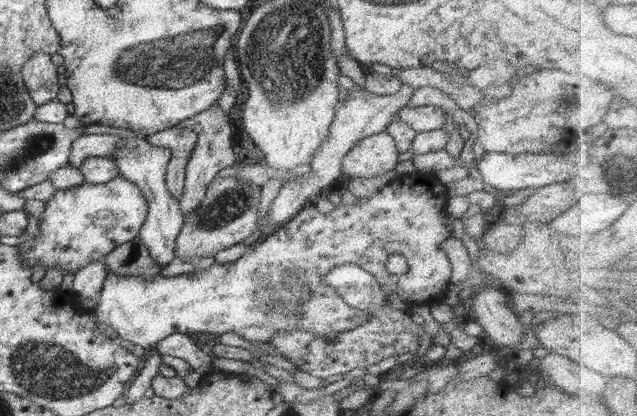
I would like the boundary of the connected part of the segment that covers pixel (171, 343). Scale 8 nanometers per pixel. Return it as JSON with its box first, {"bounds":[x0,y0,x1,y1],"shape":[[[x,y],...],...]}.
{"bounds":[156,332,213,376],"shape":[[[176,332],[156,344],[162,356],[176,356],[193,368],[201,376],[213,370],[213,356],[207,347],[195,343],[189,334]]]}

